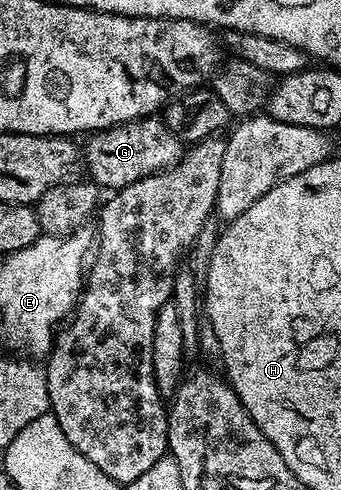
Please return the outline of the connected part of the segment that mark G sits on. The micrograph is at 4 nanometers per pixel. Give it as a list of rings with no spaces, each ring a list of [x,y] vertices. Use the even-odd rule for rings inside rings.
[[[150,116],[148,118],[137,118],[133,122],[125,122],[122,126],[112,126],[109,130],[99,130],[88,135],[87,141],[89,143],[86,146],[83,146],[83,162],[86,162],[89,165],[89,174],[88,177],[92,181],[96,182],[98,187],[106,188],[105,186],[110,186],[110,191],[116,192],[124,188],[124,186],[130,186],[132,182],[137,182],[140,178],[146,178],[152,174],[157,174],[160,170],[167,170],[170,166],[175,165],[175,163],[181,159],[183,153],[183,138],[182,135],[176,134],[169,125],[164,122],[160,117]]]

